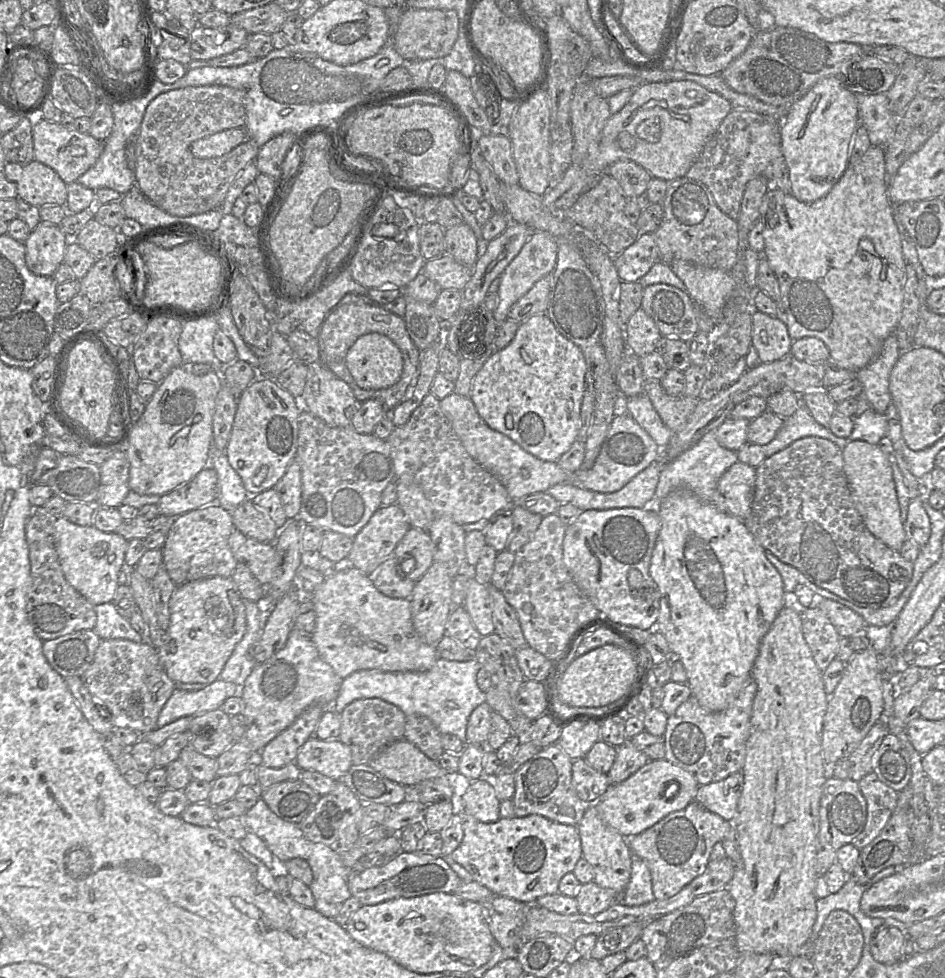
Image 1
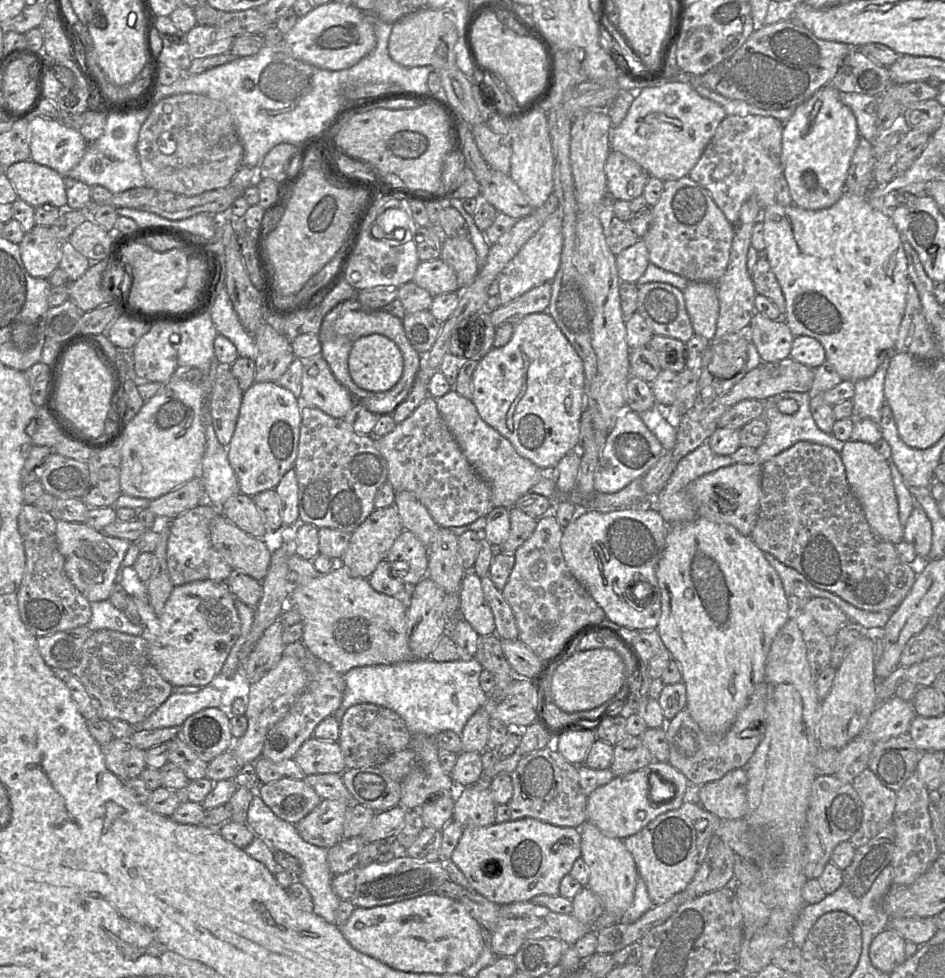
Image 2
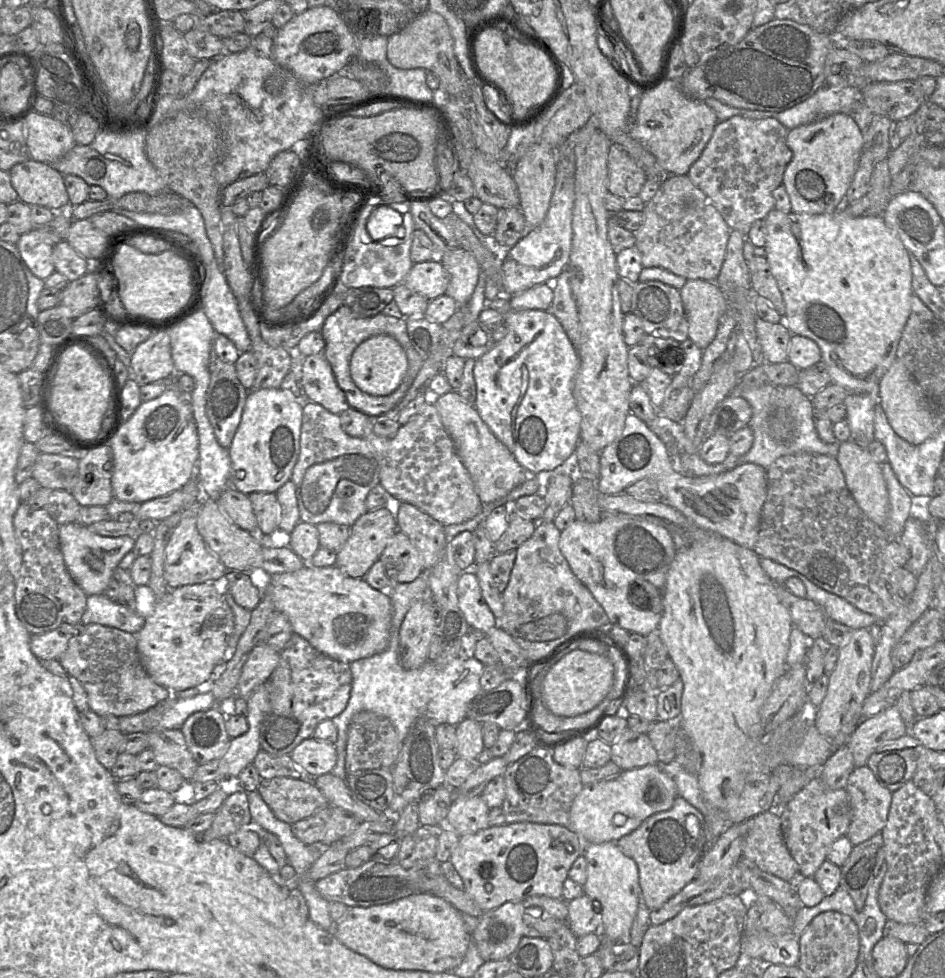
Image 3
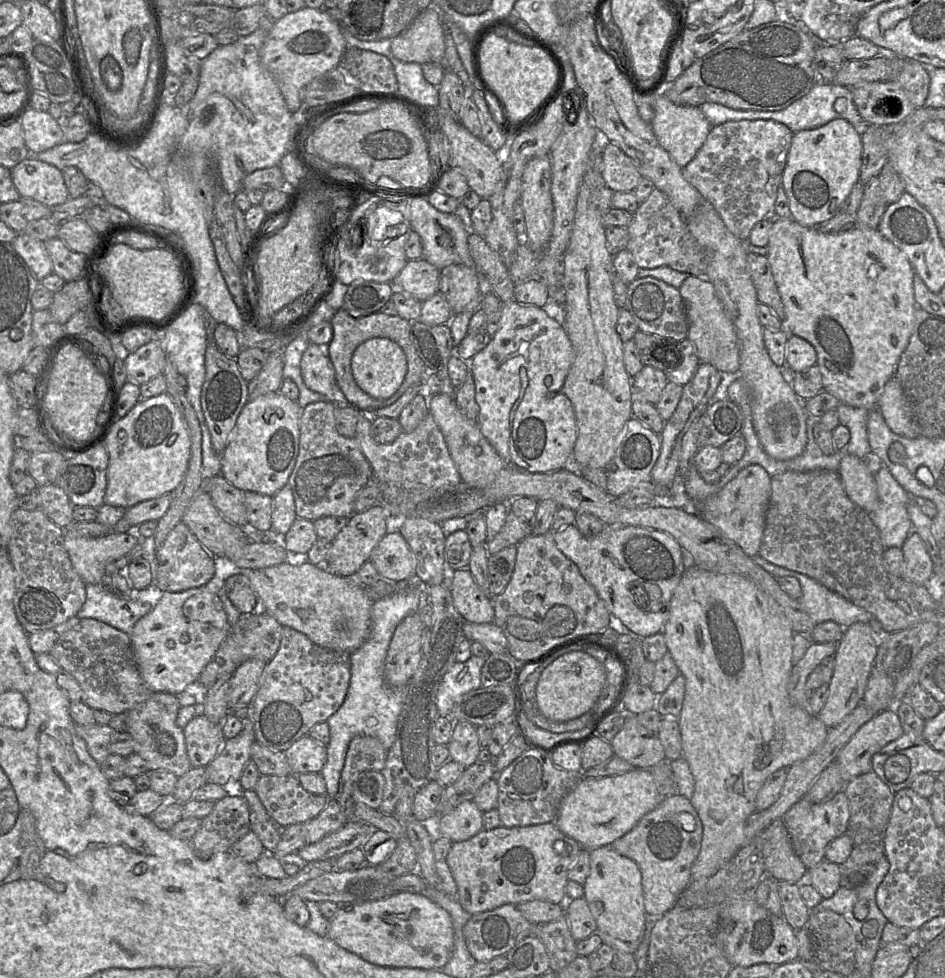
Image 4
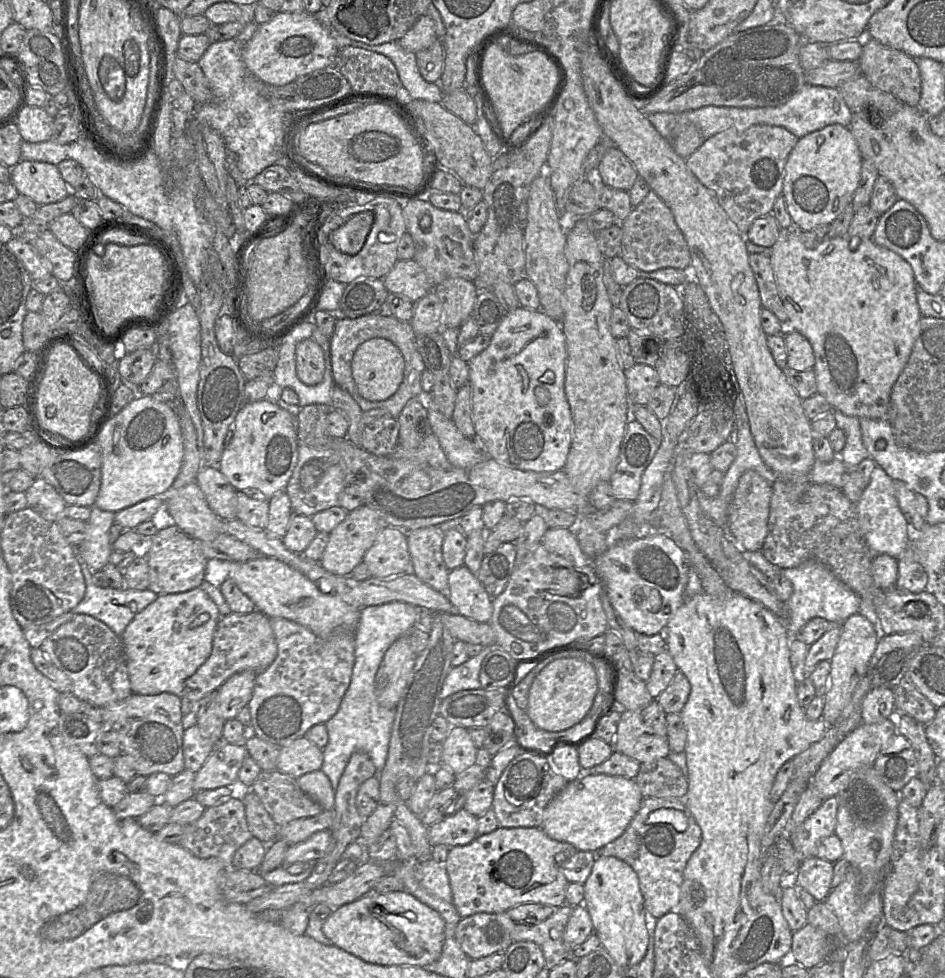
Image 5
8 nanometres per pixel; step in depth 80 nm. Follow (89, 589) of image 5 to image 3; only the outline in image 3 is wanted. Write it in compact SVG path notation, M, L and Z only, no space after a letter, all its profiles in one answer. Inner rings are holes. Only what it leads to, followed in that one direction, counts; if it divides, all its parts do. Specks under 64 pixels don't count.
M104 593L87 596L81 624L97 623L114 627L132 634L139 632L145 622L136 611L109 599Z

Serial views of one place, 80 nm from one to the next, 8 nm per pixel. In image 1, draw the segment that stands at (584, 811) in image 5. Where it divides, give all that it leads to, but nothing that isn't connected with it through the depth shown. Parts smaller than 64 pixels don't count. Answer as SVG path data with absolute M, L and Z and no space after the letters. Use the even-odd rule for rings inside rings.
M649 760L644 766L630 775L626 780L618 784L610 784L607 790L593 803L603 822L619 832L626 839L632 838L650 828L668 814L684 809L689 803L695 800L699 784L695 776L666 760ZM669 783L677 783L678 792L673 798L666 798L664 792Z

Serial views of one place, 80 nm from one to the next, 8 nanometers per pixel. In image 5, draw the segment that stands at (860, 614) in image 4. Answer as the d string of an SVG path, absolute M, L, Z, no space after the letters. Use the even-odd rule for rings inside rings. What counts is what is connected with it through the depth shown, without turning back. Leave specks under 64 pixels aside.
M742 551L744 558L762 571L767 577L781 573L792 584L793 592L785 602L786 627L792 640L808 621L815 617L824 618L832 624L842 624L849 616L859 613L860 599L840 579L838 579L827 565L819 564L816 560L809 560L797 567L780 568L765 559L760 551Z

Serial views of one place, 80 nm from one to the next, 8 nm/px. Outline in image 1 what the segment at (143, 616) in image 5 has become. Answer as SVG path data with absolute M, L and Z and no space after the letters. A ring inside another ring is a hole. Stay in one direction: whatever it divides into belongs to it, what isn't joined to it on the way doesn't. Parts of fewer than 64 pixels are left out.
M211 577L197 581L191 581L177 586L169 602L170 623L168 630L164 633L164 643L157 649L157 654L161 665L168 677L174 682L181 683L201 683L209 685L219 679L219 676L232 655L236 645L240 642L246 631L245 600L241 597L236 585L230 577Z

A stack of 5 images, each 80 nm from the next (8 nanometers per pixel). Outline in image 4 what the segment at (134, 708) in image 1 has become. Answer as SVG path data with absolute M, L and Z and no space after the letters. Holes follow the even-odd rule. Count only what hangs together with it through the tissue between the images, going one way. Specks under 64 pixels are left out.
M93 618L80 619L77 625L60 636L49 650L49 654L76 679L83 692L82 702L92 709L104 710L111 715L123 713L153 694L141 677L129 635L102 621Z

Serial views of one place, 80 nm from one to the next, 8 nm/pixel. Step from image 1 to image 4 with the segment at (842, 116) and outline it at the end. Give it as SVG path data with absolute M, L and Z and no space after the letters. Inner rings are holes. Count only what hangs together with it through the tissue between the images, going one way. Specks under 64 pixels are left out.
M835 118L820 127L795 132L781 183L789 199L792 218L803 226L815 226L833 217L859 181L861 165L862 137L846 119Z

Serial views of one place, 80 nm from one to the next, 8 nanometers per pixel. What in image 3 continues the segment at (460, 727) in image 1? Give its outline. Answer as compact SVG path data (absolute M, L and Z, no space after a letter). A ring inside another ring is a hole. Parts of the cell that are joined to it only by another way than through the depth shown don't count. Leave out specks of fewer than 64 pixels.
M426 574L412 582L394 584L388 591L392 602L392 620L388 647L371 657L356 660L350 664L352 686L345 709L331 720L338 736L335 742L337 762L332 774L345 779L346 745L348 728L353 716L361 711L372 711L388 718L397 730L401 740L405 738L413 721L418 717L427 718L435 727L442 723L454 726L467 716L470 702L482 692L480 678L484 665L475 657L454 658L444 668L437 668L426 661L417 669L406 670L399 660L399 631L403 619L413 602L429 595Z

